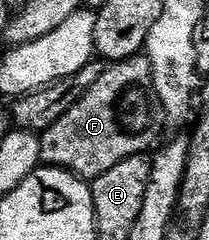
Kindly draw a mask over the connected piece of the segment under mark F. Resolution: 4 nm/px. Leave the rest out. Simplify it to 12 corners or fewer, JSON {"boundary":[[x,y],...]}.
{"boundary":[[146,54],[110,64],[42,132],[41,160],[90,181],[160,142]]}

